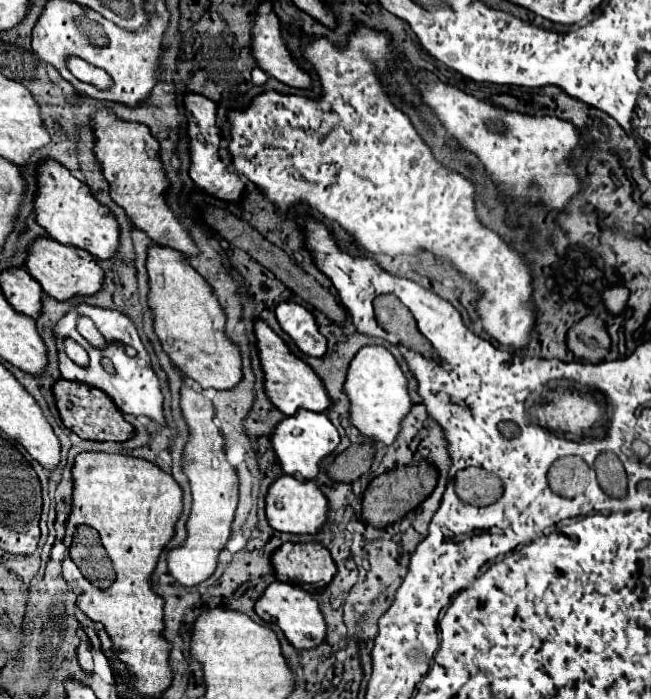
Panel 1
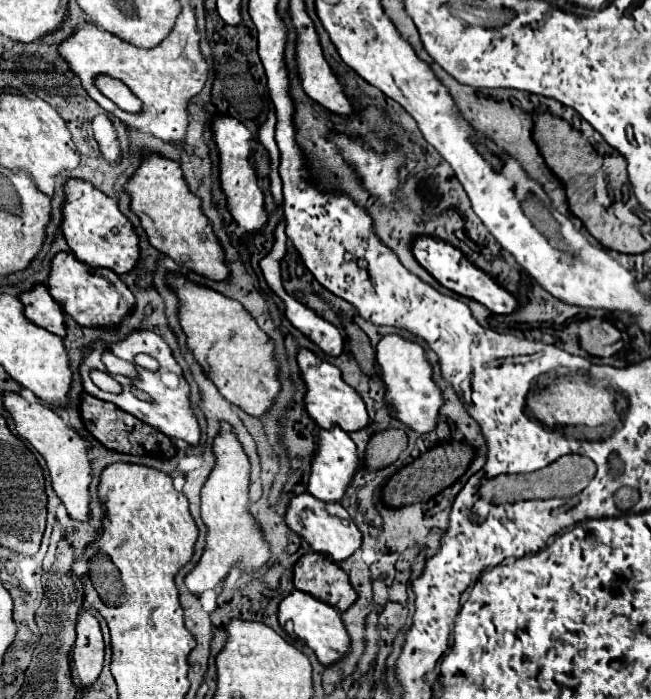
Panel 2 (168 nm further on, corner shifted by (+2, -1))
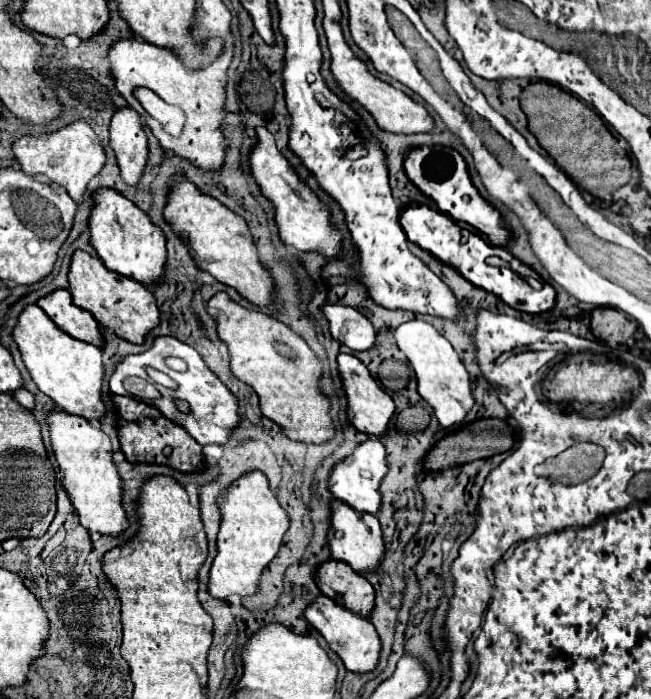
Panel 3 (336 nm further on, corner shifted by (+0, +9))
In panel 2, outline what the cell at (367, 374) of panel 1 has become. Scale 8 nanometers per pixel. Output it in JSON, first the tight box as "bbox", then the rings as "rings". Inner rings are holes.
{"bbox":[377,334,445,434],"rings":[[[387,334],[377,344],[377,368],[383,384],[387,386],[385,400],[395,416],[419,434],[433,432],[437,428],[439,410],[445,402],[441,388],[433,380],[433,364],[429,362],[425,348],[401,334]]]}

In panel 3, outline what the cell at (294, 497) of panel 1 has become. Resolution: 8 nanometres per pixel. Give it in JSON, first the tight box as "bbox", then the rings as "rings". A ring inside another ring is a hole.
{"bbox":[327,500,383,572],"rings":[[[331,500],[329,506],[329,524],[331,530],[327,532],[327,544],[333,560],[341,560],[349,564],[357,572],[375,570],[383,556],[383,538],[379,520],[373,514],[359,514],[355,508],[343,504],[343,500]]]}

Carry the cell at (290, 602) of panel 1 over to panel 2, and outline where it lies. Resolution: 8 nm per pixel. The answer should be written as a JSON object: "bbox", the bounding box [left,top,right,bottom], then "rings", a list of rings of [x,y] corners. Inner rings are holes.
{"bbox":[279,590,351,666],"rings":[[[295,590],[293,594],[289,594],[289,598],[285,598],[281,602],[279,622],[281,622],[281,626],[293,624],[291,636],[301,640],[311,650],[315,650],[319,662],[325,664],[325,666],[341,662],[345,658],[345,654],[349,652],[349,648],[351,648],[351,638],[349,638],[349,632],[345,630],[345,624],[341,622],[339,612],[333,606],[329,606],[329,604],[325,604],[325,602],[305,594],[305,592]]]}

